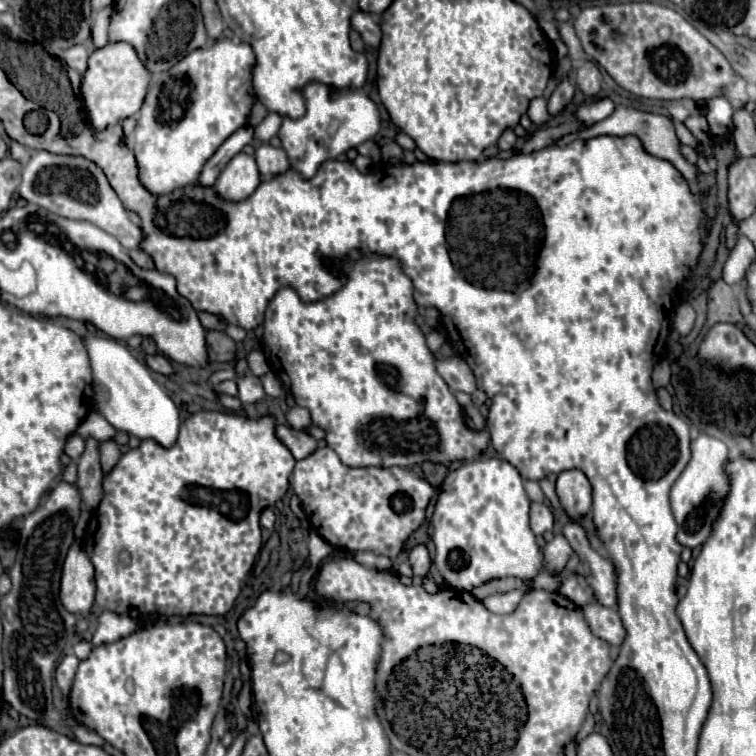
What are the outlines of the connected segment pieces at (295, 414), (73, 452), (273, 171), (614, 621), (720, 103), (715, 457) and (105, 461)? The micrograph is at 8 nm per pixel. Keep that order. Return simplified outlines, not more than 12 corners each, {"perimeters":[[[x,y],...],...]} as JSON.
{"perimeters":[[[302,407],[286,411],[286,421],[294,429],[310,425],[310,413]],[[76,433],[66,441],[66,453],[77,458],[84,439]],[[260,145],[254,153],[262,175],[288,171],[280,147]],[[580,609],[594,637],[622,645],[626,631],[616,609]],[[724,97],[708,101],[710,135],[732,131],[734,107]],[[706,433],[670,489],[678,541],[710,537],[730,493],[728,445]],[[114,439],[100,441],[102,471],[108,473],[120,457]]]}

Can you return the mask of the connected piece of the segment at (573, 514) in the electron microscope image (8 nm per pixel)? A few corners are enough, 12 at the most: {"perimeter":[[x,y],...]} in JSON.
{"perimeter":[[562,471],[556,493],[570,519],[582,519],[592,507],[588,477]]}

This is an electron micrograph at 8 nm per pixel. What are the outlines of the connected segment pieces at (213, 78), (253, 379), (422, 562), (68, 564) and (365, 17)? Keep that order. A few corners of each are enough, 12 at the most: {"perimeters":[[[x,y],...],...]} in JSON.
{"perimeters":[[[250,45],[152,77],[132,143],[152,195],[196,183],[256,101]],[[256,375],[238,379],[238,399],[256,403],[264,389]],[[426,545],[410,551],[414,575],[426,577],[430,569],[430,553]],[[80,541],[62,567],[60,601],[86,617],[94,567]],[[358,9],[350,23],[364,43],[378,49],[382,31],[374,15]]]}

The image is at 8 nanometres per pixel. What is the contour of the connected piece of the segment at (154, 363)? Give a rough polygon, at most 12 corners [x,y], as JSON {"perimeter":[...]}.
{"perimeter":[[146,355],[146,363],[156,373],[172,375],[164,355]]}

